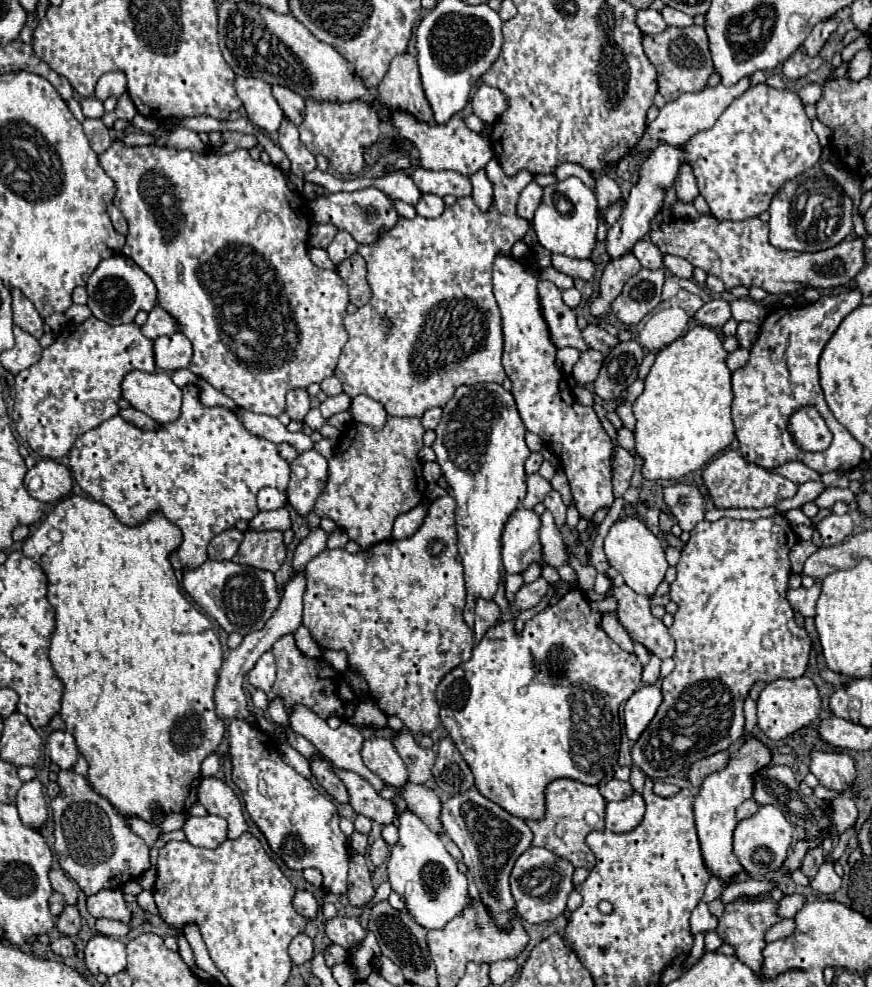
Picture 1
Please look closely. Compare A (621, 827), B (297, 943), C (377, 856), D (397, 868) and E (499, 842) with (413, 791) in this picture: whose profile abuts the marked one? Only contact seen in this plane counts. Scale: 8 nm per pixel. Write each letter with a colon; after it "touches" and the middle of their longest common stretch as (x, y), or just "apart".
A: apart
B: apart
C: apart
D: touches (424, 823)
E: touches (440, 818)

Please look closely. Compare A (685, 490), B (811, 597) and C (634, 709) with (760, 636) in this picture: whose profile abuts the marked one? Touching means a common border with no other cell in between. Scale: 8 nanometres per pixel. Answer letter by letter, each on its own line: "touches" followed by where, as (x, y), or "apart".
A: touches (695, 525)
B: touches (788, 601)
C: touches (655, 713)

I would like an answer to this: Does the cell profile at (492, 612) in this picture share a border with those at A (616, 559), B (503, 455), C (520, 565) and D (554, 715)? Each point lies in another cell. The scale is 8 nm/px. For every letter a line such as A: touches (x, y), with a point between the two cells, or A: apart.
A: apart
B: touches (475, 607)
C: apart
D: touches (488, 630)

